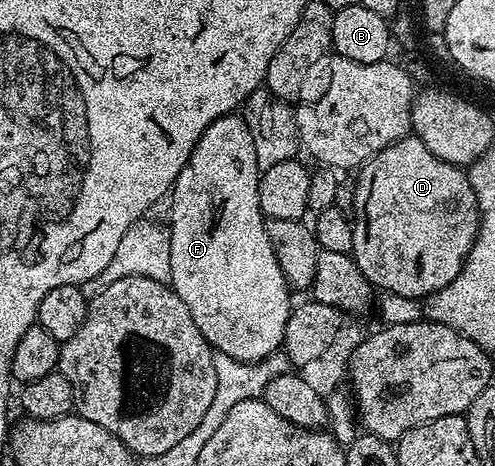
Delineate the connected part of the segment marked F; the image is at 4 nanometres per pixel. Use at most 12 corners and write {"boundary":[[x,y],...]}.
{"boundary":[[239,113],[172,185],[171,287],[213,351],[262,363],[294,305]]}

